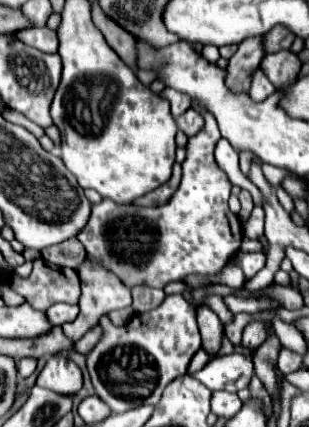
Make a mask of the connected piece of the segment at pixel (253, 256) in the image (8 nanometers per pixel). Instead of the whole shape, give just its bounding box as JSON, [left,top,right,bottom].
[234,251,264,279]

